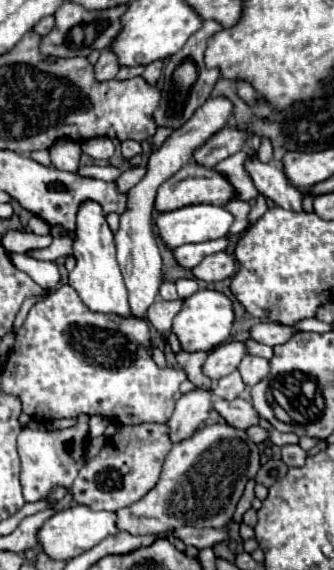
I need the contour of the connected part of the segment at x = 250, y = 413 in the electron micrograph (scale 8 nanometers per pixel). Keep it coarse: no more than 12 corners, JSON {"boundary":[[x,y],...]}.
{"boundary":[[216,398],[212,408],[234,428],[260,422],[242,398]]}

